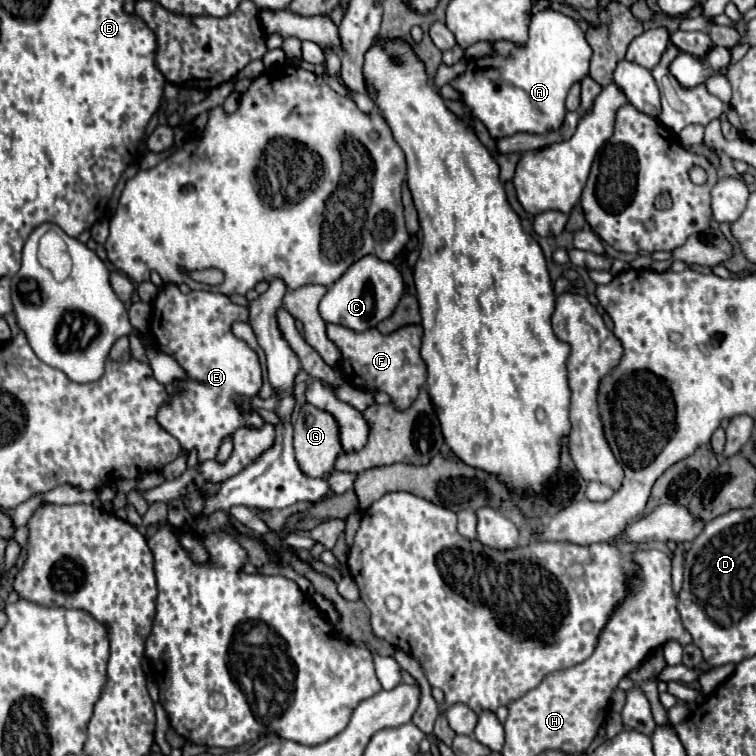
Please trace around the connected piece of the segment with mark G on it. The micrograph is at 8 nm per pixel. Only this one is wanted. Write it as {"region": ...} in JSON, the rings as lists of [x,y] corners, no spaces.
{"region":[[[304,404],[294,422],[294,452],[298,466],[306,476],[324,478],[334,468],[336,456],[342,452],[340,424],[336,424],[336,418],[312,404]]]}

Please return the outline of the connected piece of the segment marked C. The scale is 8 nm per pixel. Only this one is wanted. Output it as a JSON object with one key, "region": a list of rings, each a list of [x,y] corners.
{"region":[[[364,256],[354,262],[320,300],[320,316],[328,324],[338,324],[360,334],[370,328],[376,328],[382,320],[392,316],[402,294],[404,282],[400,272],[390,262],[382,262],[376,256]]]}

